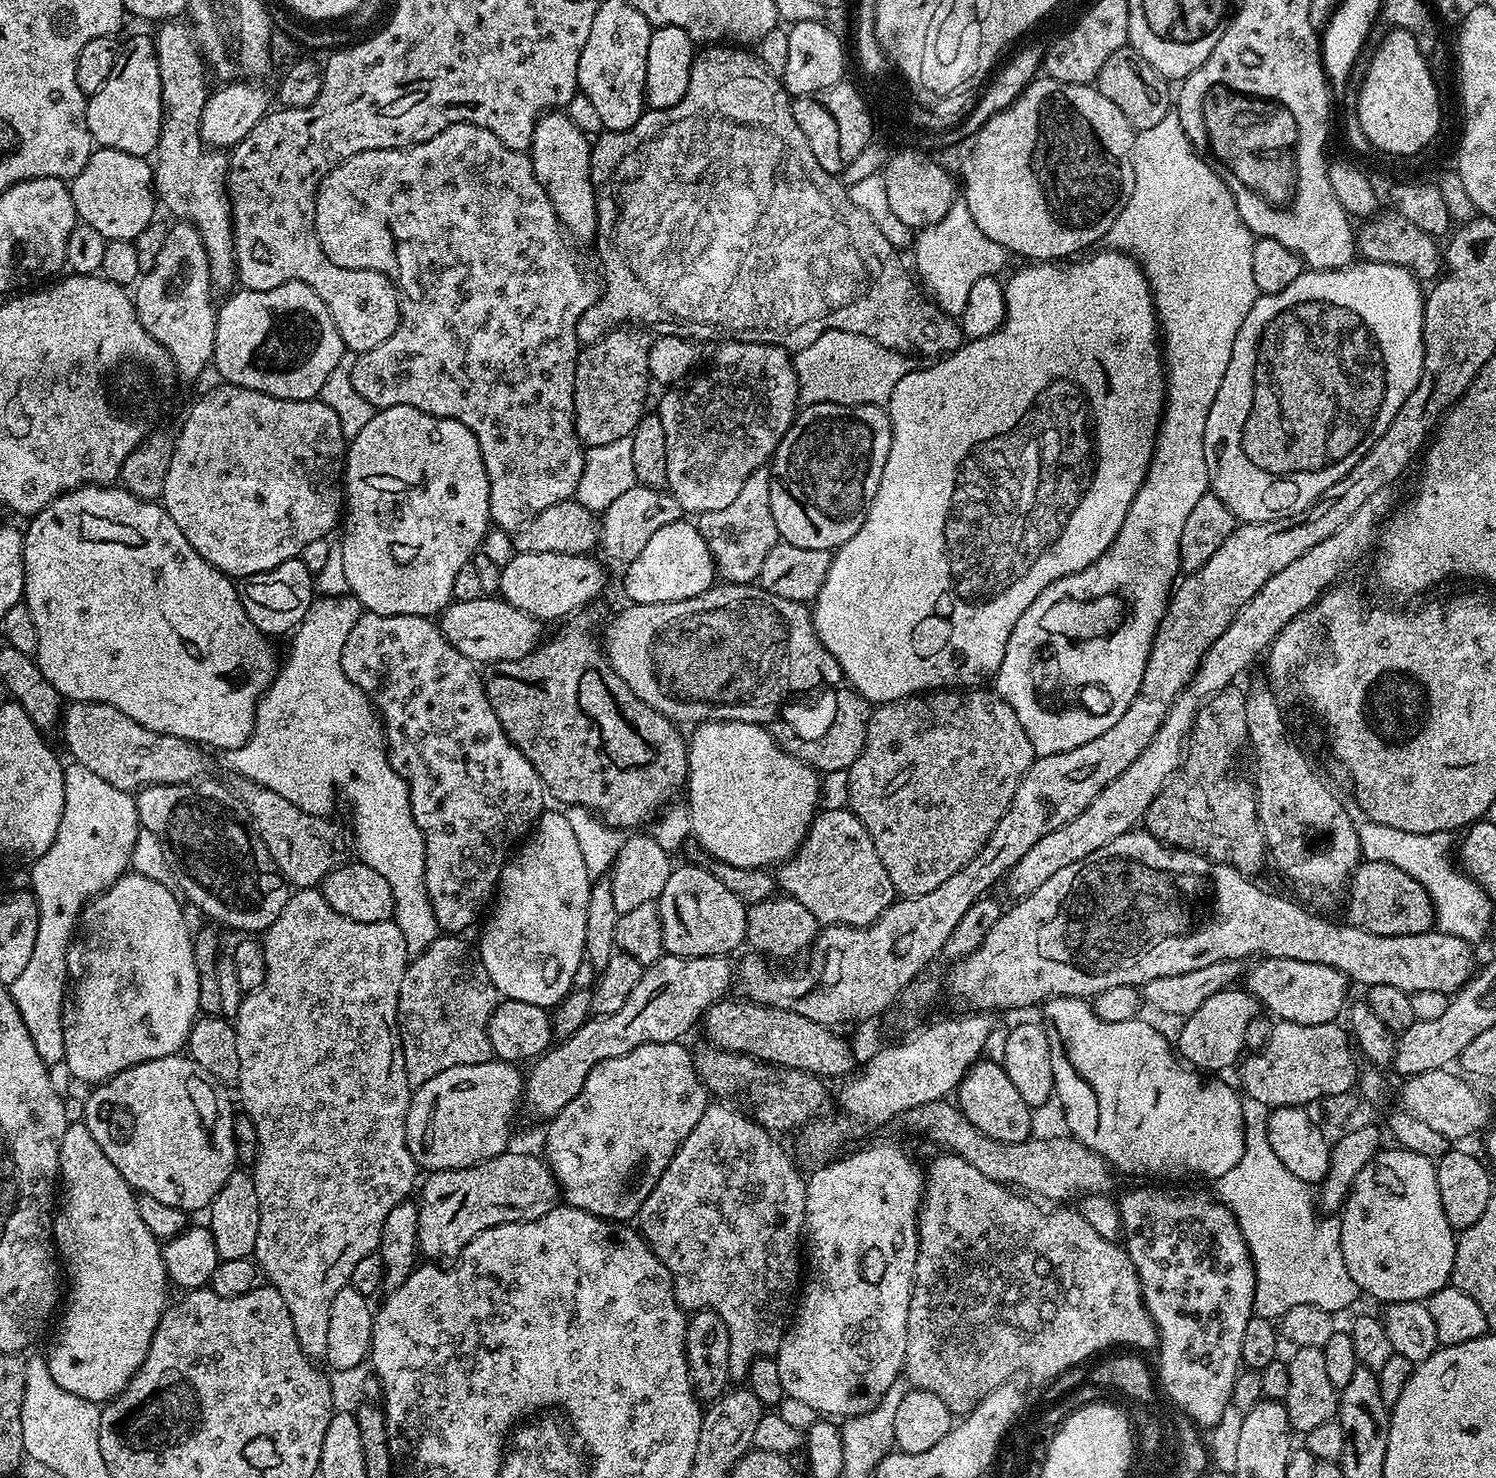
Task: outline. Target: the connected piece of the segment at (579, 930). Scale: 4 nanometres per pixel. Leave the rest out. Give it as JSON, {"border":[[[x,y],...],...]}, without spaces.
{"border":[[[556,811],[541,812],[530,835],[505,863],[490,908],[492,917],[478,943],[480,960],[501,997],[518,1002],[534,1002],[534,1006],[549,1010],[556,1008],[573,990],[574,974],[578,966],[585,963],[586,902],[590,902],[590,890],[594,883],[593,877],[586,870],[586,862],[582,862],[578,837],[574,835],[570,822],[566,822],[563,811]]]}

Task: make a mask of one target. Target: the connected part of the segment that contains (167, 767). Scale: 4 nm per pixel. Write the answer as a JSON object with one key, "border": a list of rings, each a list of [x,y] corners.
{"border":[[[102,702],[69,703],[62,717],[63,728],[71,759],[86,766],[97,781],[105,780],[120,792],[135,794],[152,784],[191,784],[205,775],[203,751],[193,741],[146,730],[134,718],[126,718],[122,710]]]}

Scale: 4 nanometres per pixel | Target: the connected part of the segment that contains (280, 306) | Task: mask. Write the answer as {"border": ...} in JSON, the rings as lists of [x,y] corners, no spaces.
{"border":[[[286,282],[261,292],[239,291],[233,291],[216,313],[211,363],[214,368],[216,364],[219,379],[283,400],[317,399],[345,351],[326,302],[302,282]]]}

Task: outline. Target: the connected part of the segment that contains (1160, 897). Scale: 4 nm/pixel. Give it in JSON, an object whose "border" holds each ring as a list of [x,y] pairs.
{"border":[[[1133,830],[1122,834],[1118,838],[1114,838],[1114,842],[1106,842],[1106,846],[1102,846],[1102,850],[1098,850],[1094,854],[1090,854],[1086,858],[1082,858],[1078,862],[1074,862],[1070,866],[1066,866],[1063,870],[1058,870],[1058,874],[1053,874],[1050,879],[1046,882],[1042,882],[1042,886],[1038,886],[1038,890],[1034,890],[1030,893],[1029,896],[1021,896],[1015,901],[1016,904],[1013,908],[1005,907],[1001,911],[998,922],[994,922],[993,929],[990,930],[990,934],[986,934],[984,939],[984,944],[978,946],[978,950],[974,950],[970,953],[969,956],[962,956],[959,960],[955,961],[951,965],[952,968],[952,992],[961,1000],[964,1004],[969,1004],[967,1007],[972,1010],[997,1010],[996,1008],[1028,1008],[1031,1004],[1039,1005],[1041,1002],[1047,1001],[1049,998],[1054,996],[1079,996],[1081,998],[1094,998],[1100,992],[1105,992],[1111,988],[1117,988],[1118,986],[1126,986],[1131,984],[1133,986],[1143,986],[1148,983],[1149,980],[1154,978],[1166,978],[1167,976],[1173,976],[1174,974],[1190,974],[1190,970],[1202,970],[1202,966],[1210,966],[1214,962],[1222,962],[1223,960],[1239,960],[1241,962],[1247,961],[1247,956],[1252,956],[1251,958],[1267,958],[1269,956],[1277,956],[1278,958],[1294,958],[1298,962],[1322,962],[1322,966],[1334,966],[1343,973],[1344,976],[1347,976],[1349,981],[1353,985],[1364,984],[1368,988],[1373,988],[1374,986],[1394,986],[1398,990],[1402,990],[1406,993],[1414,993],[1418,990],[1442,990],[1449,994],[1455,994],[1460,987],[1462,987],[1471,977],[1474,975],[1474,969],[1477,967],[1476,960],[1472,957],[1472,952],[1474,952],[1473,945],[1466,943],[1462,938],[1454,938],[1454,934],[1446,934],[1439,930],[1433,930],[1431,932],[1423,932],[1422,934],[1398,934],[1397,936],[1391,936],[1390,934],[1370,934],[1366,930],[1362,930],[1358,926],[1349,924],[1347,922],[1341,922],[1341,924],[1335,924],[1332,920],[1327,920],[1324,916],[1315,916],[1312,912],[1307,912],[1300,904],[1295,904],[1292,900],[1287,900],[1284,896],[1279,896],[1276,892],[1267,892],[1264,888],[1259,888],[1255,884],[1255,879],[1249,878],[1245,873],[1239,872],[1236,868],[1232,868],[1230,865],[1223,863],[1218,860],[1212,860],[1208,856],[1203,856],[1200,852],[1187,852],[1185,848],[1173,848],[1164,843],[1164,841],[1159,840],[1157,836],[1151,836],[1146,830]]]}

